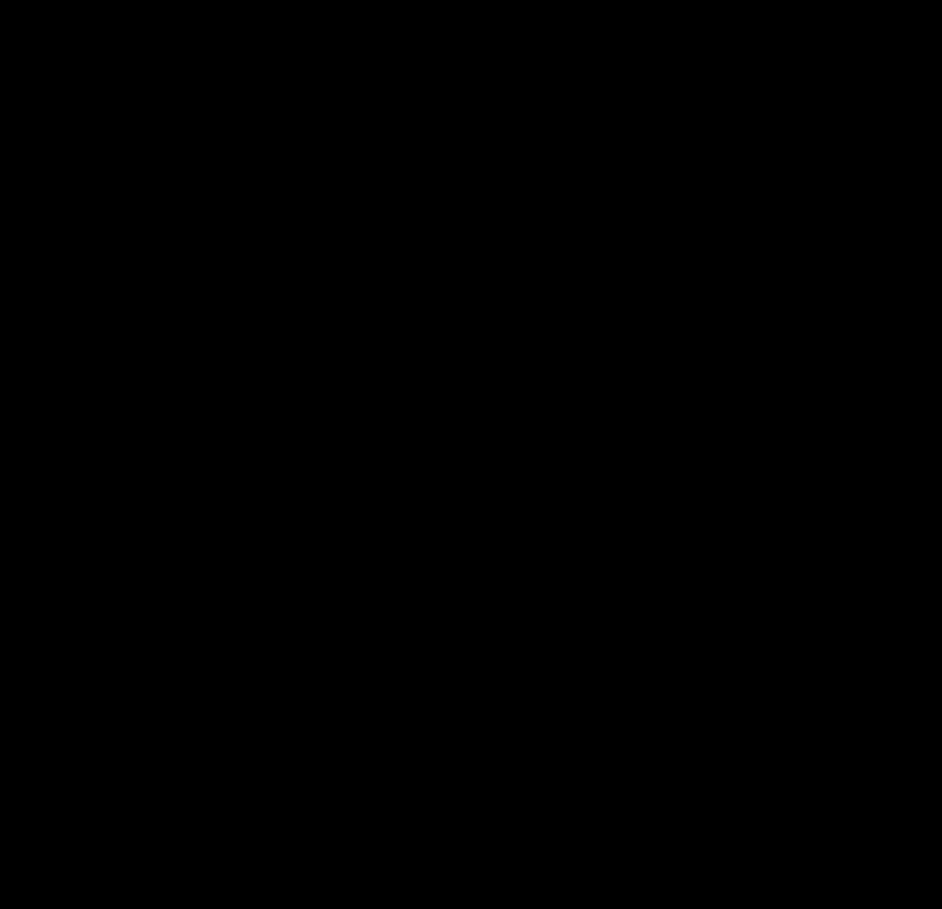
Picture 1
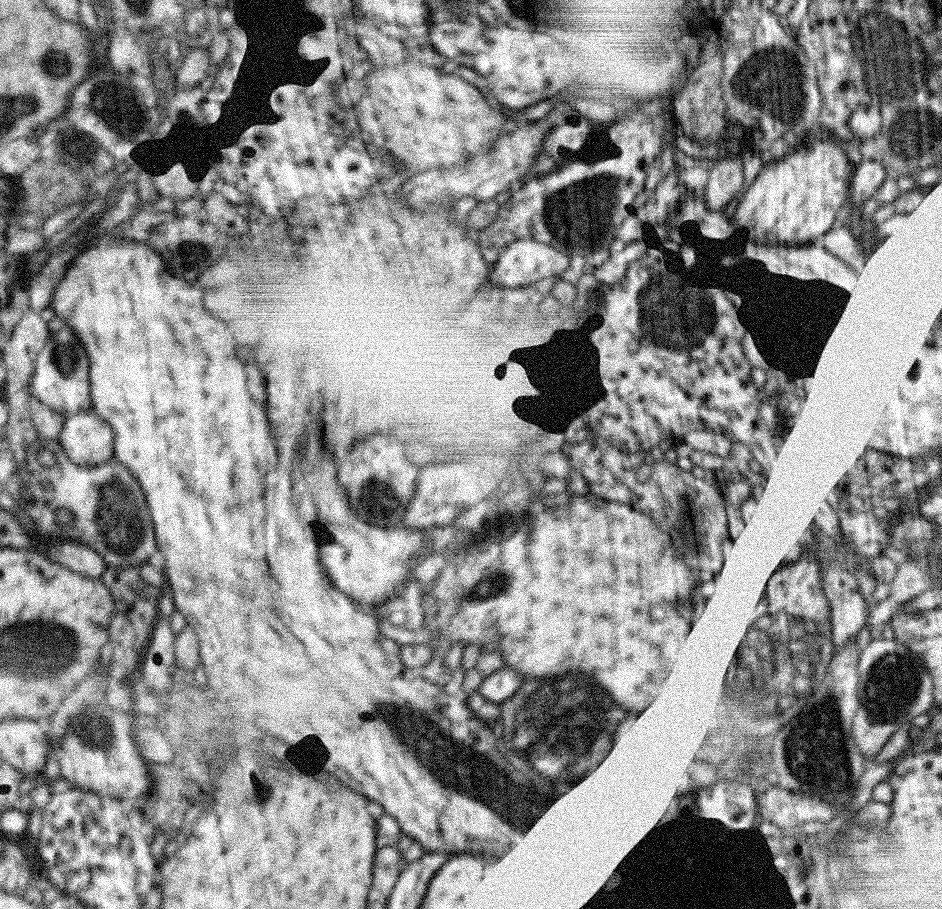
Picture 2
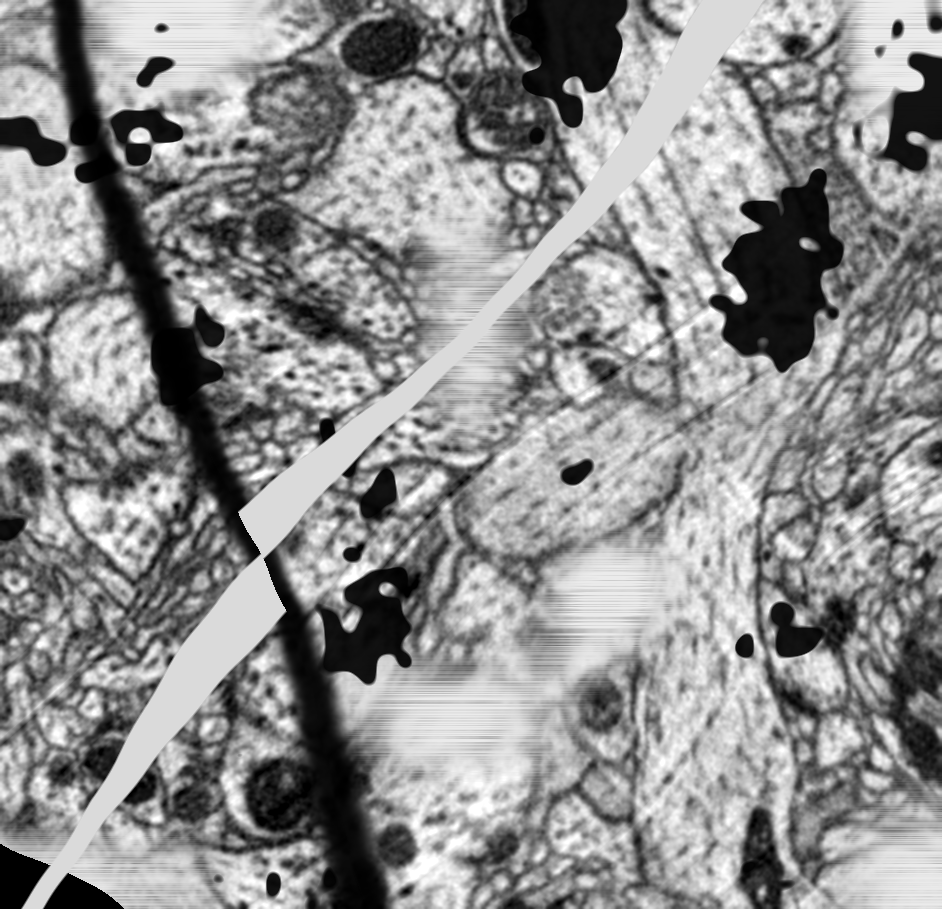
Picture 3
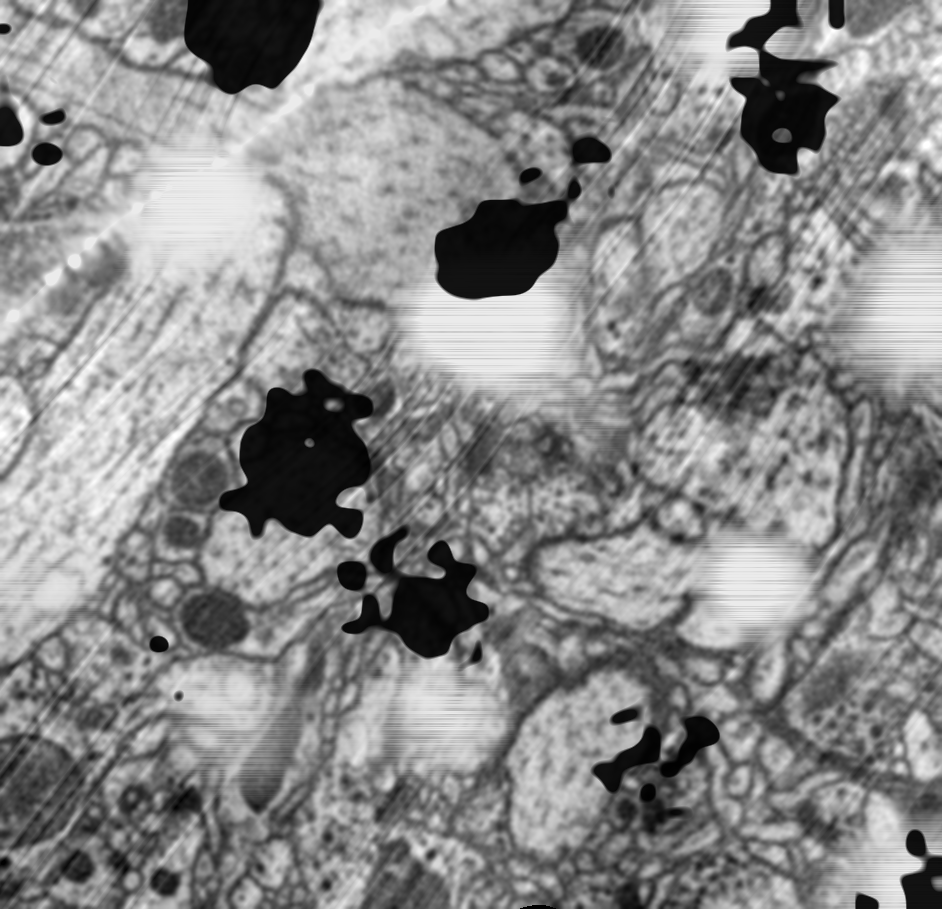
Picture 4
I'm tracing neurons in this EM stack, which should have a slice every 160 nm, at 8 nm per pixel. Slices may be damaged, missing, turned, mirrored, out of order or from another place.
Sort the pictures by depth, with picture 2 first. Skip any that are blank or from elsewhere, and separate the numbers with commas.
2, 3, 4

